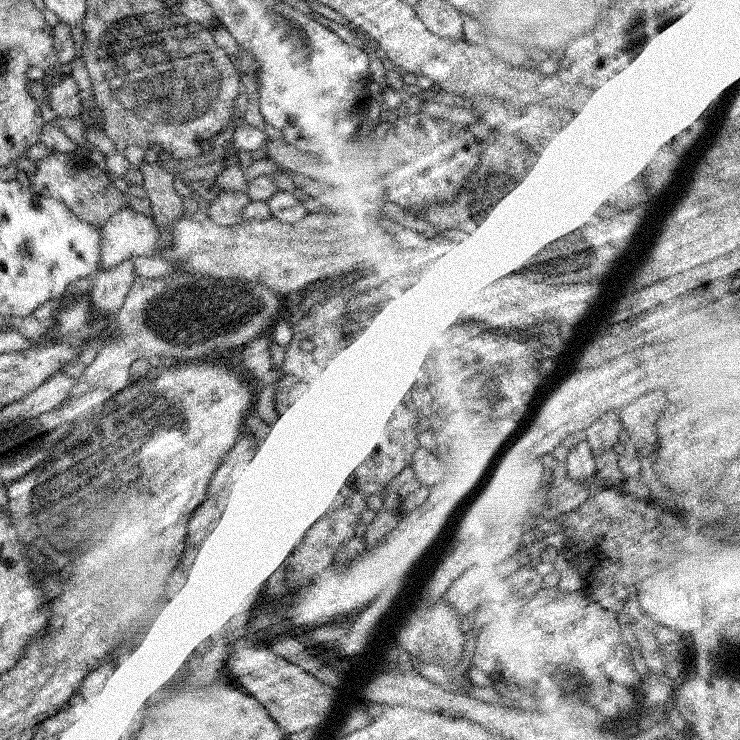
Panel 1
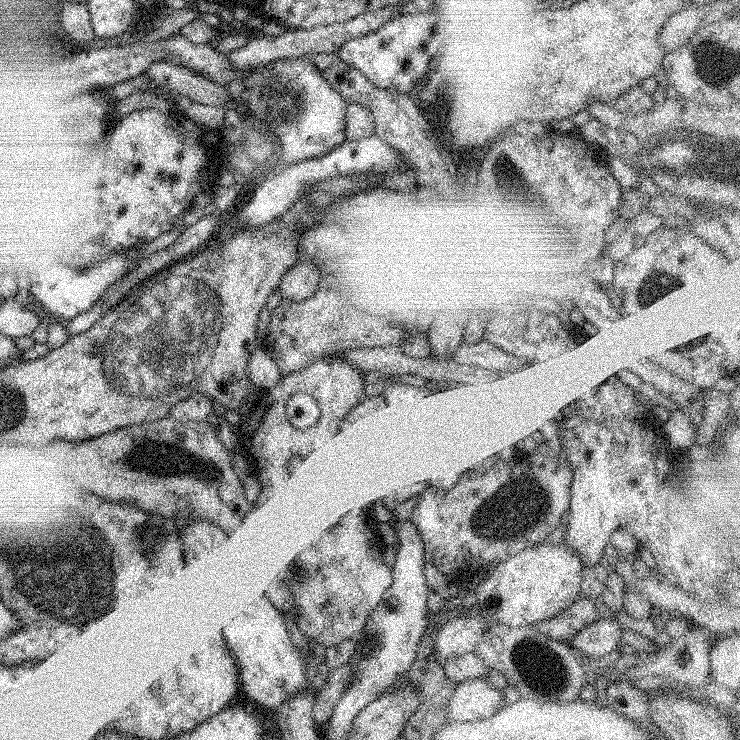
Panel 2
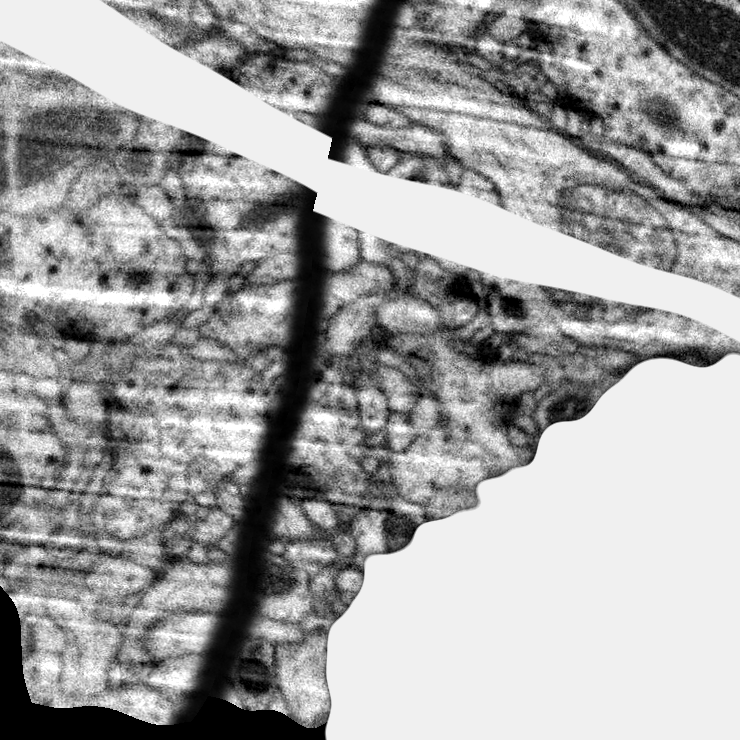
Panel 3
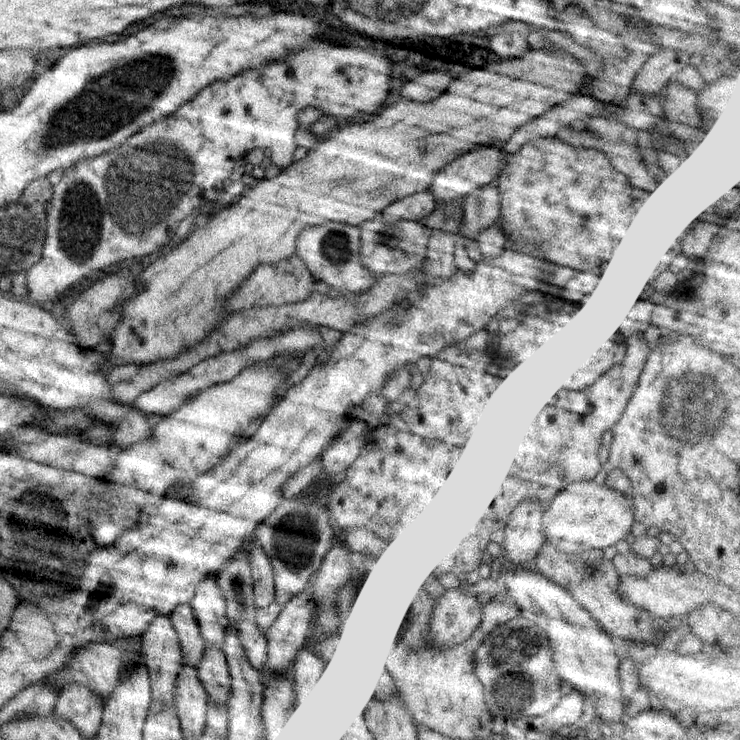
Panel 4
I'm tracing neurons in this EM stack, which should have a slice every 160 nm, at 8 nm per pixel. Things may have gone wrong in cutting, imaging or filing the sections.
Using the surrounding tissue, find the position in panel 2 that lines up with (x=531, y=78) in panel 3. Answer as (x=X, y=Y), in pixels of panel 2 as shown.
(x=238, y=176)

